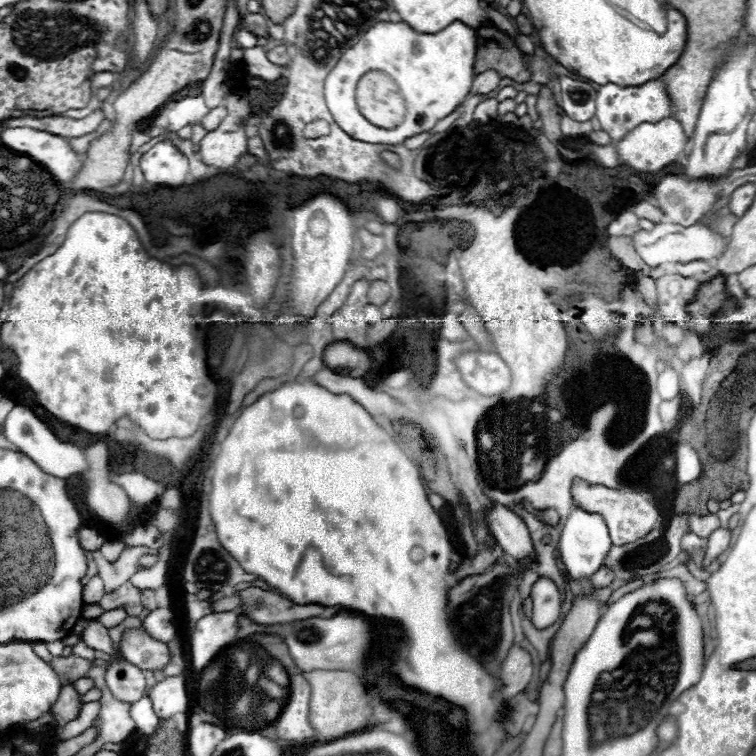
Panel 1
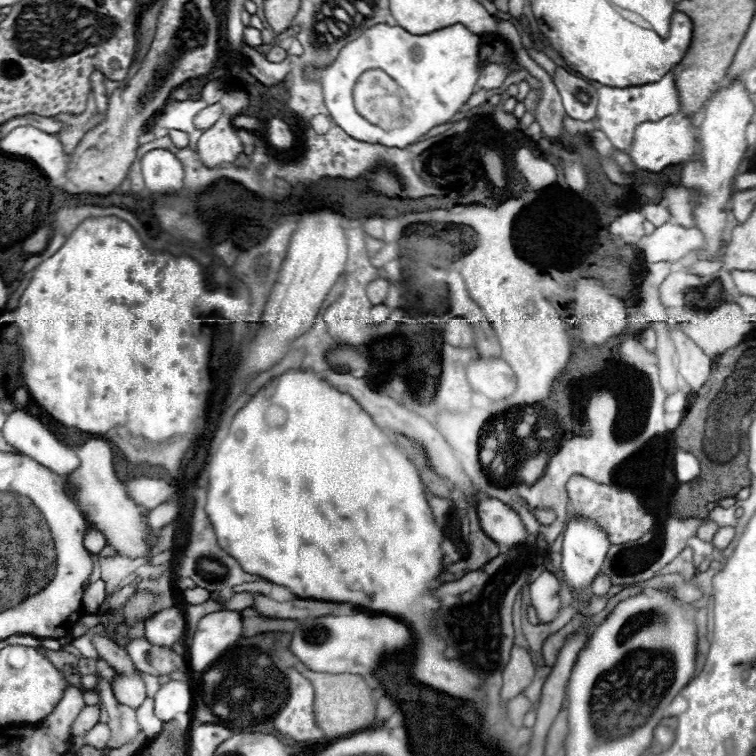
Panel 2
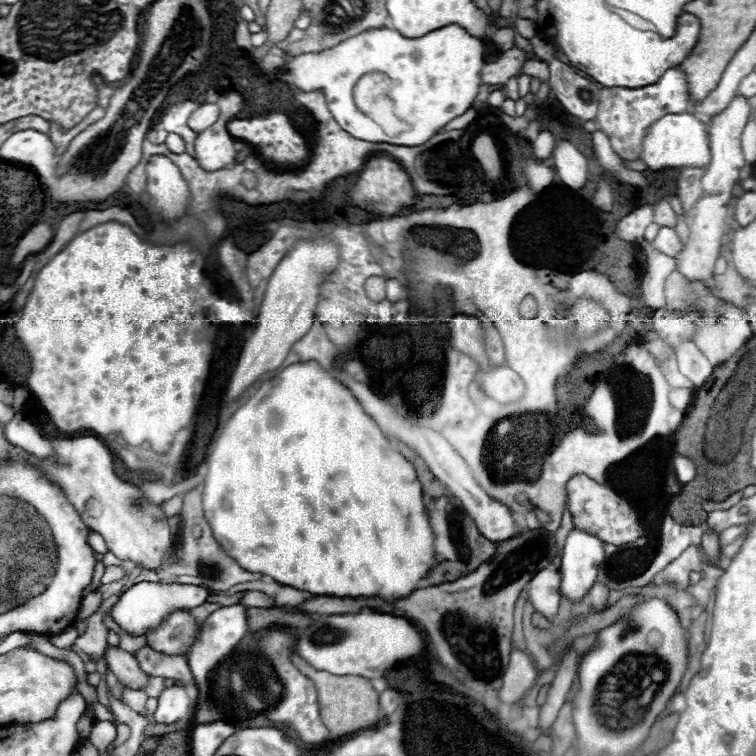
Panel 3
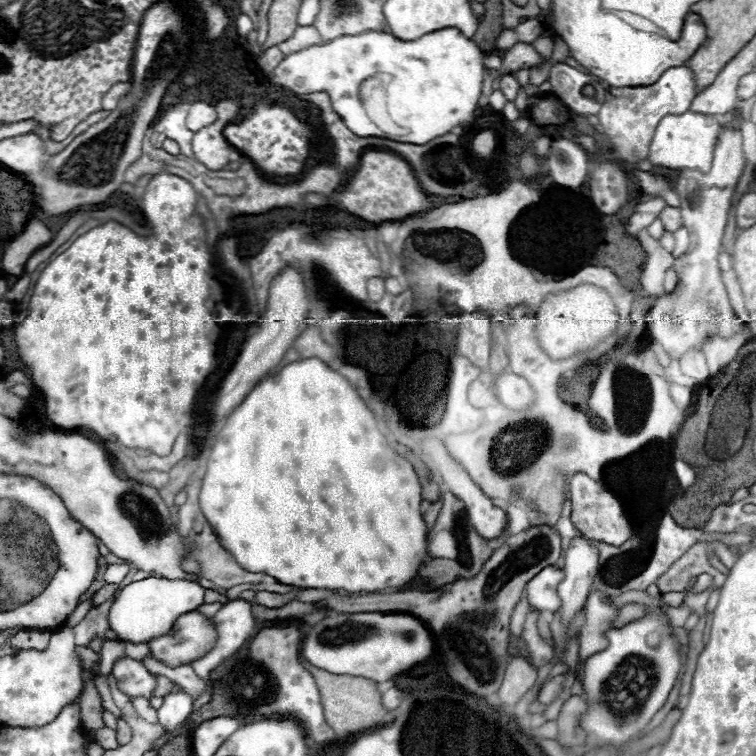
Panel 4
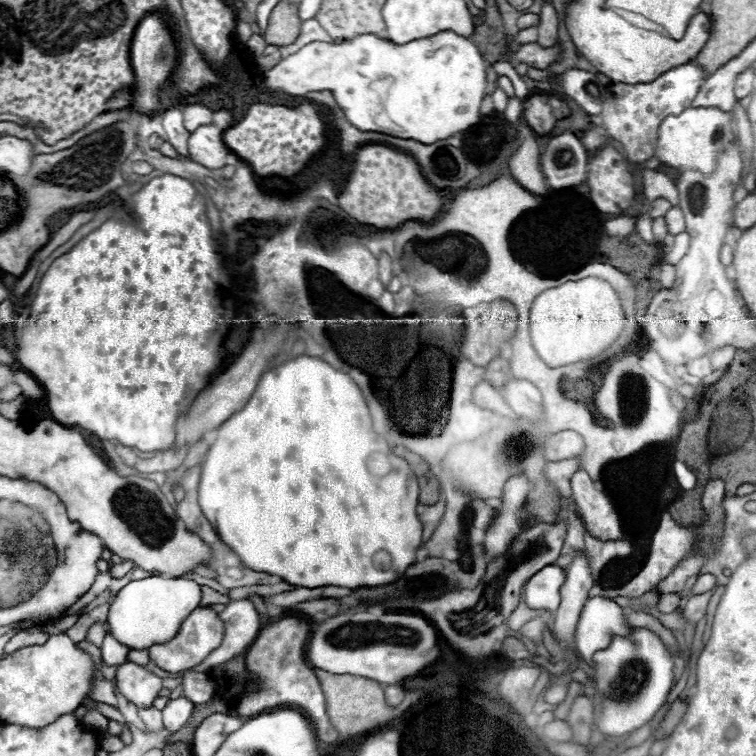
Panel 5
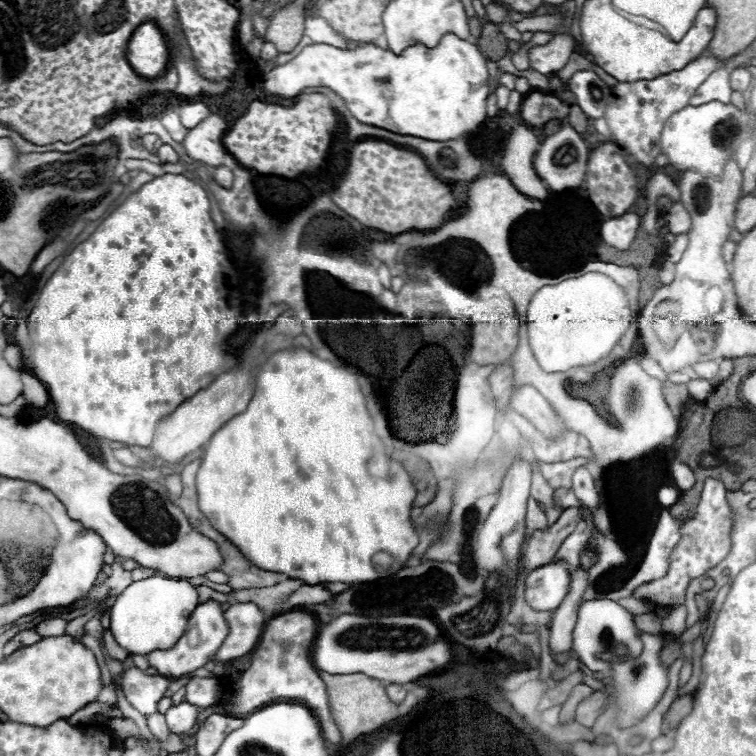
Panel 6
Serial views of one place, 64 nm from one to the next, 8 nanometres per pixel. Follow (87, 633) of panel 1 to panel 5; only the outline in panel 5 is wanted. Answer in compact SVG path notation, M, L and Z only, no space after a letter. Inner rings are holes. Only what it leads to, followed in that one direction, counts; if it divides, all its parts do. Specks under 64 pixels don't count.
M124 662L116 672L116 686L120 694L138 708L150 708L162 690L162 678L148 672L144 666Z

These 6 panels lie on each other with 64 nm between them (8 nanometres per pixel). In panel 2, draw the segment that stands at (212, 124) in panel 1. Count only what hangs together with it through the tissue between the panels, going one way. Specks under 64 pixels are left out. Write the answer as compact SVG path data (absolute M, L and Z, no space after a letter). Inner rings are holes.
M212 104L212 106L206 106L204 110L200 110L194 118L194 126L198 130L206 130L210 128L218 118L222 116L222 106L220 104Z

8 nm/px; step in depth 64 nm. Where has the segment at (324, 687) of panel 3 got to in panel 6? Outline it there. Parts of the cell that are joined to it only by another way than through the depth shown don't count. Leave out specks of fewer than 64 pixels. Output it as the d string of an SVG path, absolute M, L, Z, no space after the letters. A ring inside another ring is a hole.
M318 672L326 684L328 698L330 698L330 710L338 724L338 730L342 732L344 742L354 742L358 736L368 734L392 720L398 718L398 704L394 704L380 680L374 680L370 676L354 674L354 676L330 676L326 672Z

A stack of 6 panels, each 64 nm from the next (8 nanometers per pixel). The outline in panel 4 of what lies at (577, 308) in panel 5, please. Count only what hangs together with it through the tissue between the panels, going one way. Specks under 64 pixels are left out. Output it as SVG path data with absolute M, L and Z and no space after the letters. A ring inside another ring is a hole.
M580 284L576 288L550 294L538 306L534 322L538 344L552 360L564 360L574 354L594 350L620 328L620 316L610 294L594 284Z

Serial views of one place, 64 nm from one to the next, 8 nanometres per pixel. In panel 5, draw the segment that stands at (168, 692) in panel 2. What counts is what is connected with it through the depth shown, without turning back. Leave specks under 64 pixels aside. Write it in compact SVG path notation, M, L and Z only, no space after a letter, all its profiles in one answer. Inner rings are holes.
M180 696L178 700L170 700L162 710L162 720L166 730L178 732L180 728L184 728L186 722L192 718L192 712L194 712L194 704L184 696Z

